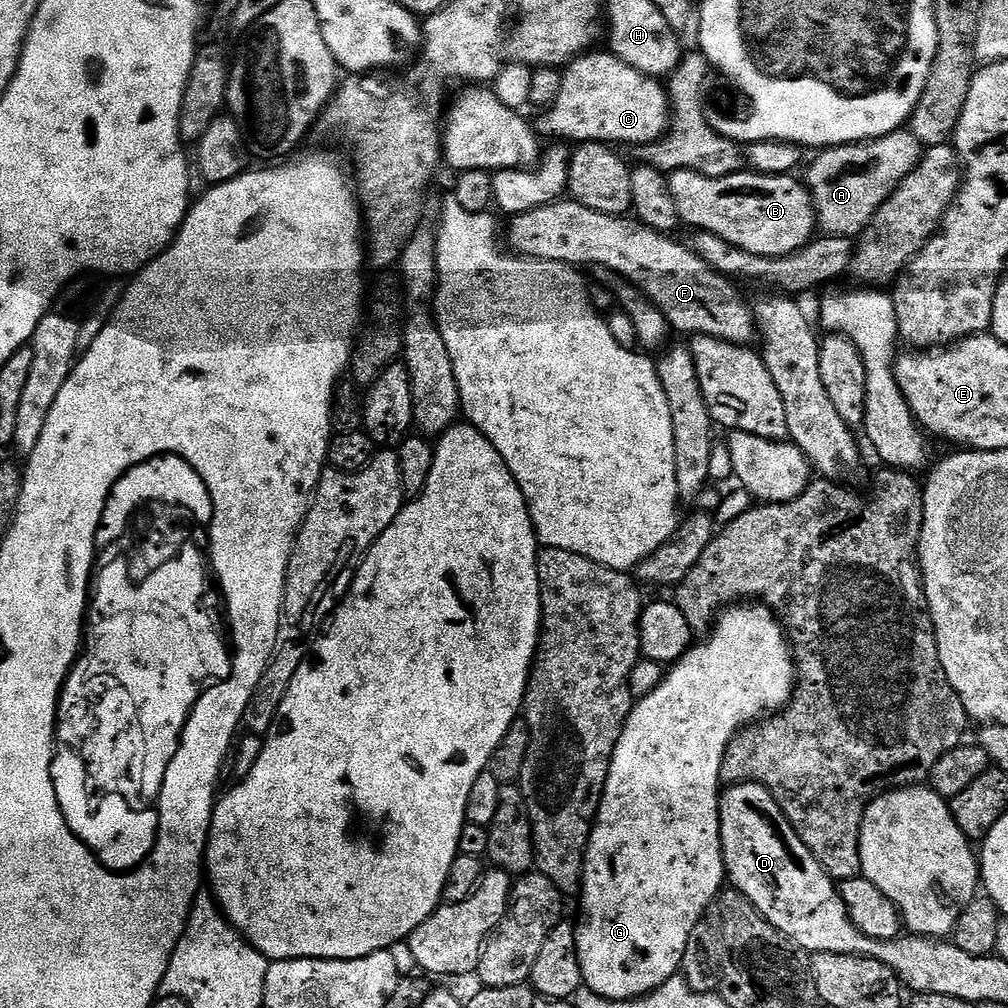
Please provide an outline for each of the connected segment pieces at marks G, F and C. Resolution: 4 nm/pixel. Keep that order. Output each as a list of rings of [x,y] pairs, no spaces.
[[[756,602],[751,606],[729,606],[720,613],[714,627],[701,642],[693,643],[679,662],[667,669],[665,678],[649,696],[639,697],[635,701],[632,713],[624,723],[622,734],[616,743],[616,749],[610,762],[610,770],[604,787],[604,797],[600,799],[600,809],[596,812],[596,823],[588,839],[588,849],[584,855],[584,878],[580,908],[584,917],[575,921],[578,962],[582,966],[583,987],[607,1000],[636,1000],[646,996],[658,986],[662,986],[671,976],[681,971],[686,942],[694,926],[704,919],[704,911],[717,903],[726,884],[724,871],[724,851],[720,841],[720,763],[730,746],[730,742],[741,728],[749,727],[763,719],[766,714],[775,714],[788,705],[792,699],[792,690],[796,686],[796,662],[792,659],[792,650],[788,643],[784,625],[775,612]]]
[[[564,198],[511,217],[509,224],[512,225],[508,228],[506,244],[515,255],[529,260],[557,260],[573,266],[592,264],[591,266],[609,268],[611,272],[625,276],[658,306],[658,310],[662,310],[662,314],[668,319],[669,329],[676,331],[677,328],[680,332],[688,332],[689,337],[709,336],[731,344],[751,345],[751,340],[757,335],[756,321],[750,304],[740,297],[740,292],[736,289],[739,287],[721,272],[715,272],[689,245],[687,248],[686,245],[672,240],[676,238],[671,235],[655,232],[645,224],[629,220],[610,214],[598,214],[598,210],[590,210],[574,199]]]
[[[589,50],[583,56],[577,56],[575,60],[571,60],[563,69],[564,77],[562,78],[562,91],[558,93],[558,102],[554,102],[554,106],[547,110],[541,111],[537,120],[534,120],[534,127],[541,137],[553,136],[553,141],[568,142],[564,140],[572,140],[576,144],[606,144],[609,146],[621,146],[620,144],[632,144],[631,146],[639,146],[649,144],[655,140],[664,137],[665,132],[670,127],[670,97],[666,91],[665,85],[661,83],[655,76],[647,76],[638,70],[634,70],[634,66],[630,66],[626,62],[622,62],[616,57],[611,50]]]

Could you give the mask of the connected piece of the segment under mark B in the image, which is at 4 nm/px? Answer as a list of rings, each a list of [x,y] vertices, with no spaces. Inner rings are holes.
[[[682,170],[668,176],[668,185],[681,221],[692,230],[713,232],[755,256],[789,256],[812,243],[818,232],[812,195],[796,178],[792,174],[762,178],[759,172],[741,170],[715,180]]]

